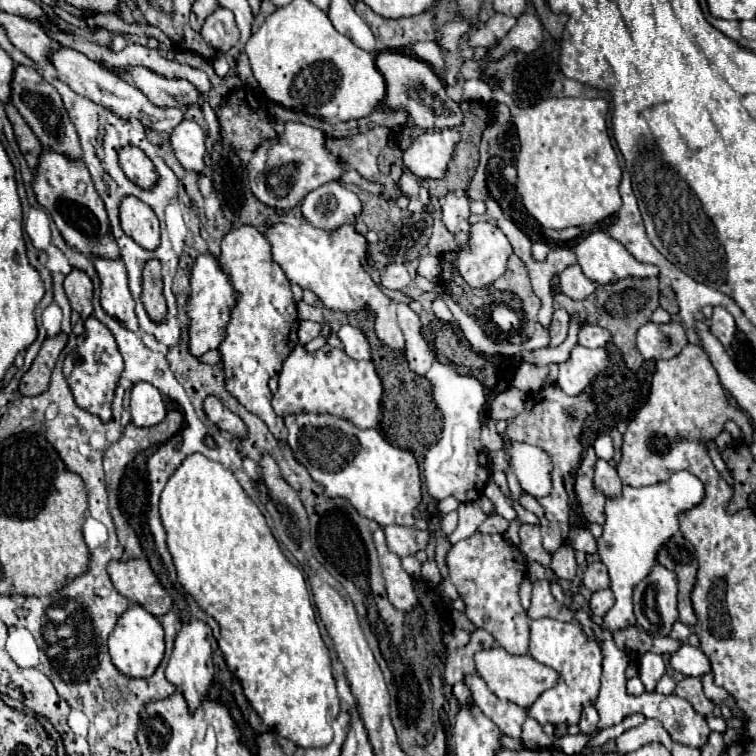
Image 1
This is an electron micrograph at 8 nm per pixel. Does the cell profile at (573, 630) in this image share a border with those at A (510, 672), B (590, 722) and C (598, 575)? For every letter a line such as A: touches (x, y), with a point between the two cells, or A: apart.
A: touches (551, 668)
B: touches (582, 708)
C: apart

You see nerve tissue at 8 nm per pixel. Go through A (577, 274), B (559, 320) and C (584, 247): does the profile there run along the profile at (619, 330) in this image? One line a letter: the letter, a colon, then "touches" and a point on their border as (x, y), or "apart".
A: touches (576, 299)
B: touches (564, 309)
C: touches (627, 276)

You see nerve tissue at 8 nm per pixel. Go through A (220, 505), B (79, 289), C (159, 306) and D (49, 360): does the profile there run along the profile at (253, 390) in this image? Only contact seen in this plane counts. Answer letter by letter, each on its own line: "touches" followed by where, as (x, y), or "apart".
A: apart
B: apart
C: apart
D: apart

